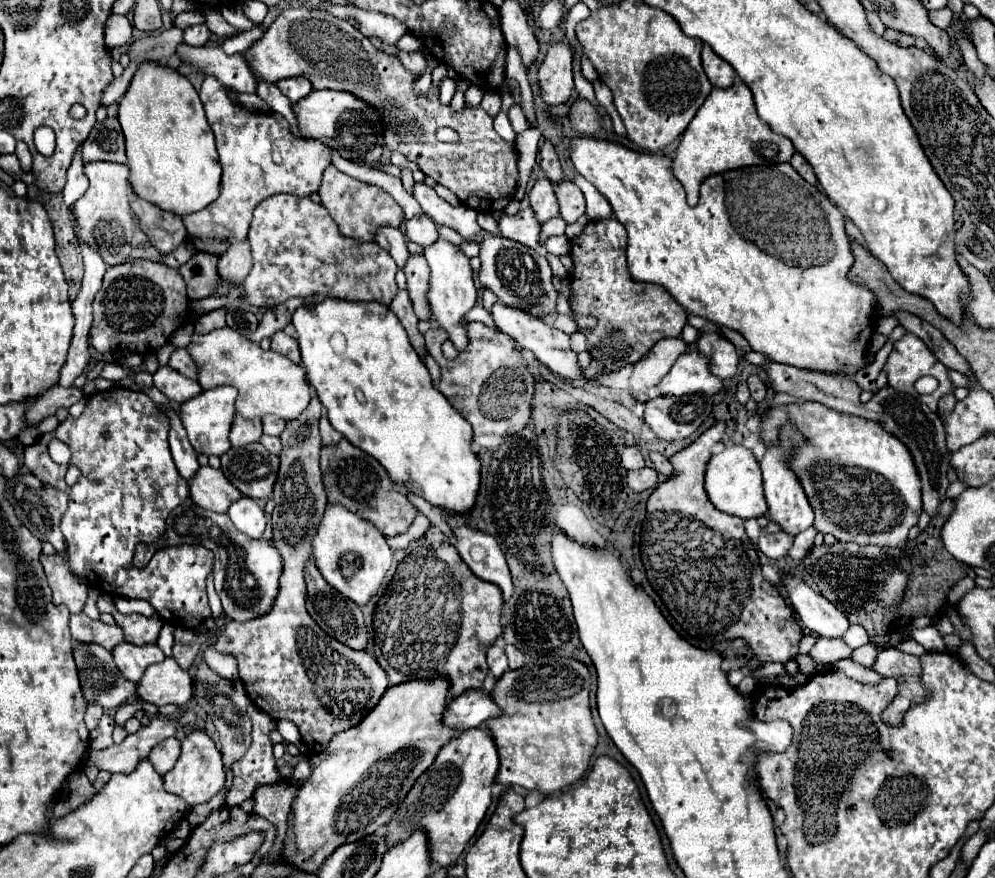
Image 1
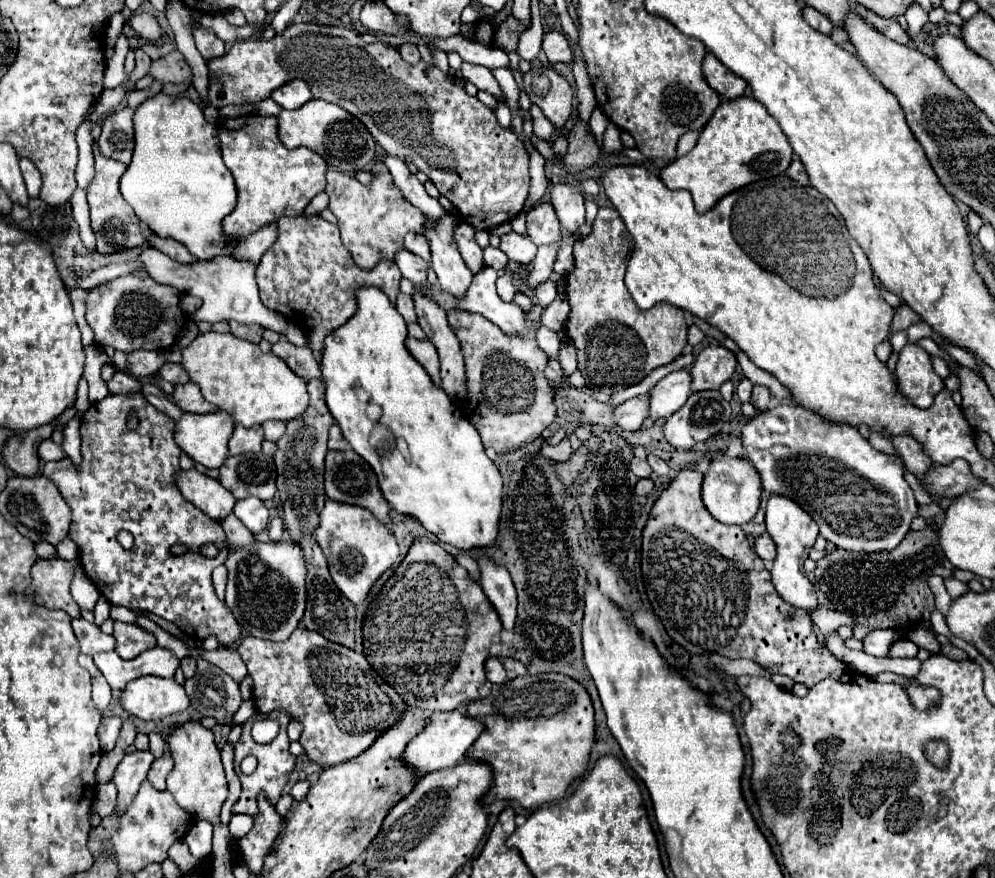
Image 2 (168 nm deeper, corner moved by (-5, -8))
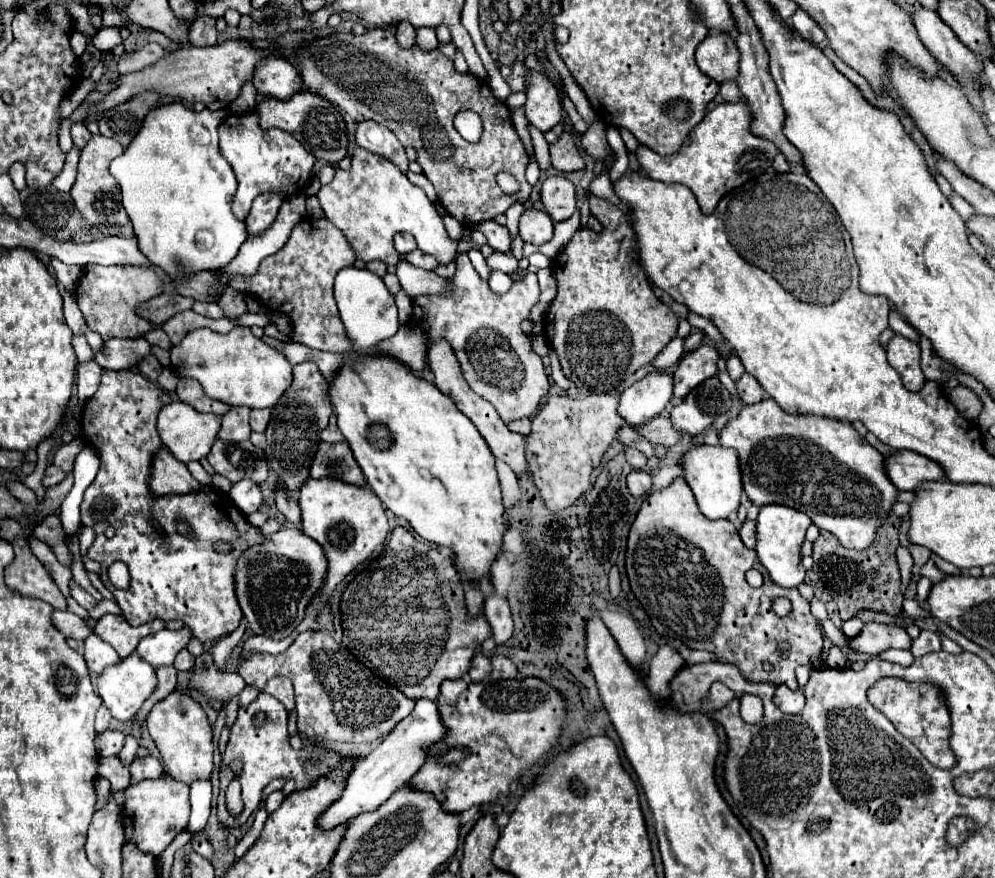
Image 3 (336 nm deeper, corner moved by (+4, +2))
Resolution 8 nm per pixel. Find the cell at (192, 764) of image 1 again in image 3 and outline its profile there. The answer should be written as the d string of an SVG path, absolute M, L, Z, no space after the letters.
M172 692L158 704L148 714L146 720L148 732L158 746L162 754L162 762L166 766L166 774L174 778L176 782L182 782L190 786L196 780L210 780L212 776L212 728L206 720L206 712L198 702L184 694Z

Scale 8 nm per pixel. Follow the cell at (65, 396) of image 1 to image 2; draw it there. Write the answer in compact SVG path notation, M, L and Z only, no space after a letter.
M55 422L27 432L25 438L19 438L17 434L9 434L1 452L5 464L19 476L35 476L39 472L37 448L41 440L51 438L53 428L55 428Z

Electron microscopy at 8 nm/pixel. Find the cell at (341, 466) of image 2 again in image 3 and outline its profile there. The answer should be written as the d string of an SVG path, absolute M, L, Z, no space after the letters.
M322 442L314 456L310 476L312 478L336 478L346 484L364 486L364 474L360 466L356 464L354 454L350 446L346 446L346 442L338 442L338 444Z

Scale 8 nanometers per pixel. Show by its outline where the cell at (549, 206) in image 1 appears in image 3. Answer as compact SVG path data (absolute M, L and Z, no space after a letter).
M528 206L520 216L520 236L524 242L532 242L536 246L548 242L552 238L554 222L552 218L534 206Z

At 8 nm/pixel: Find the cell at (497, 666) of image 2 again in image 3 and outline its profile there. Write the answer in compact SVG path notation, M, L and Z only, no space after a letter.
M476 654L474 658L472 658L472 666L470 666L470 678L472 678L472 682L482 682L482 680L486 680L488 676L490 676L490 672L492 672L492 666L490 666L490 658L488 656L484 656L484 654Z

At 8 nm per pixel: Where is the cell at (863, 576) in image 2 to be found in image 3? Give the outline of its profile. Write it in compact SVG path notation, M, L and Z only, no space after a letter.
M898 516L886 518L884 526L876 534L876 542L872 542L866 550L848 550L844 548L838 538L830 532L820 532L818 540L814 542L814 574L820 576L824 586L828 588L832 600L838 604L840 618L848 620L856 610L878 610L892 616L902 612L902 584L900 584L900 570L896 562L896 548L898 548L898 530L902 520Z

